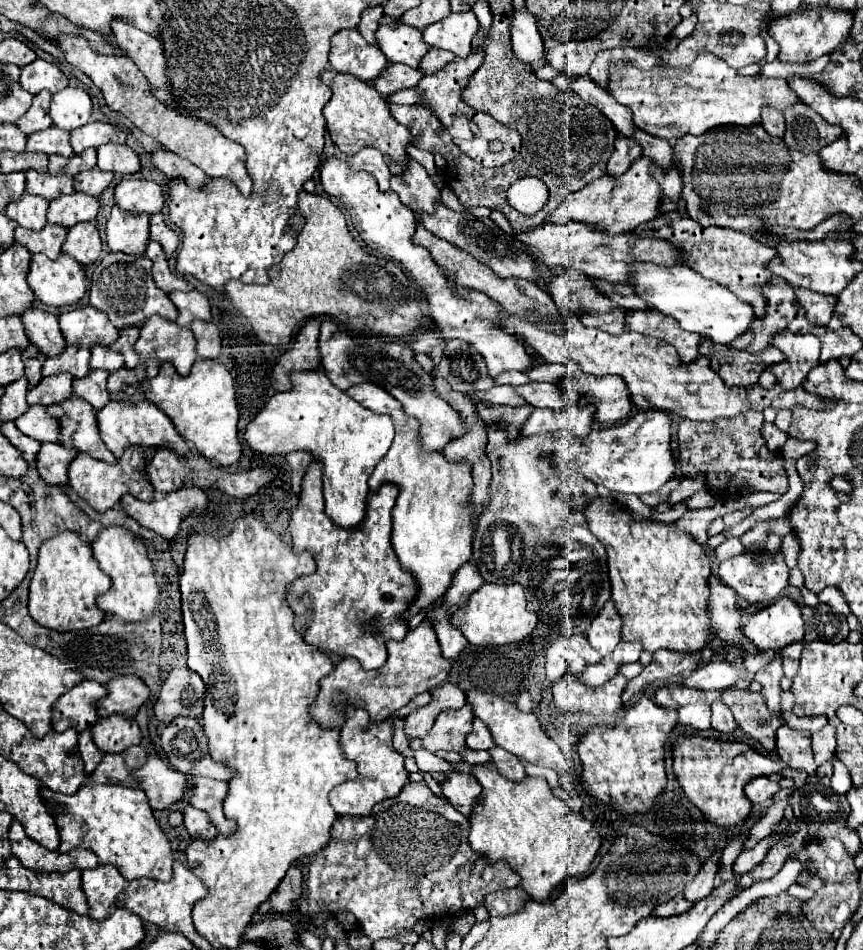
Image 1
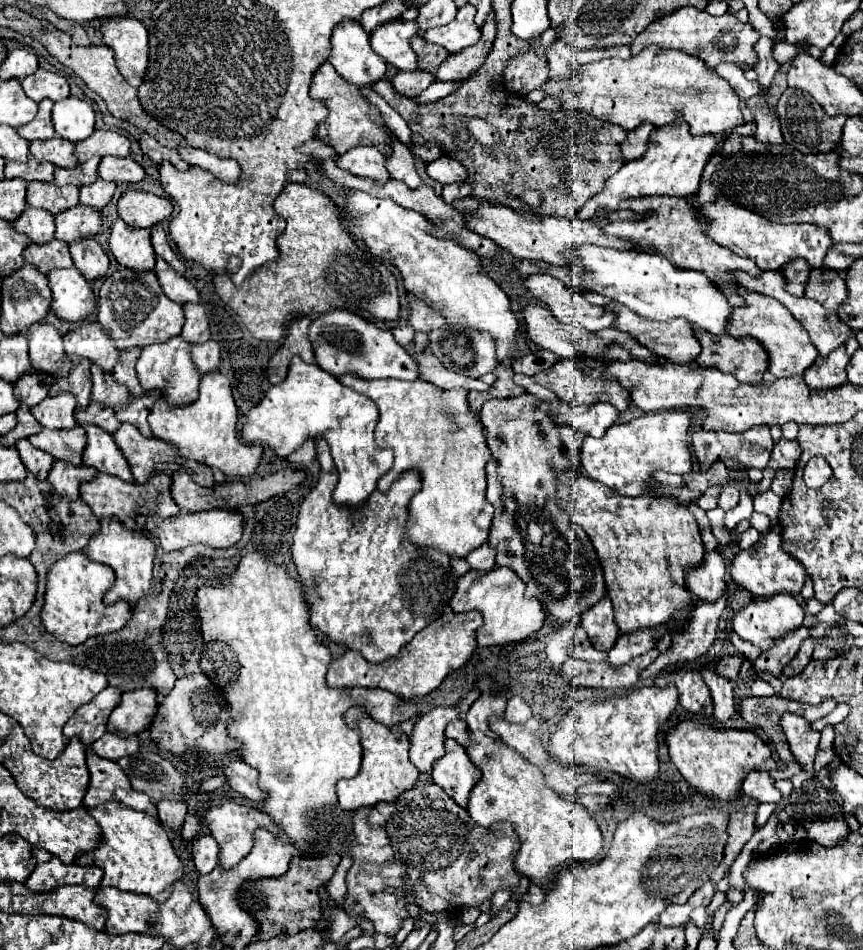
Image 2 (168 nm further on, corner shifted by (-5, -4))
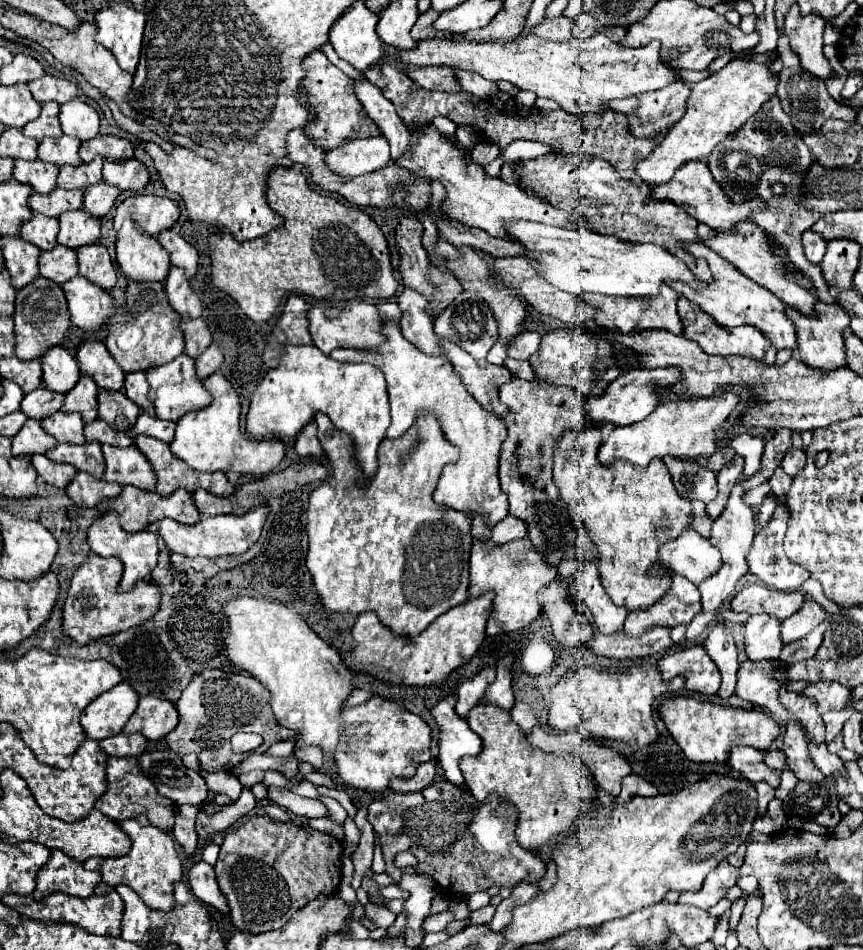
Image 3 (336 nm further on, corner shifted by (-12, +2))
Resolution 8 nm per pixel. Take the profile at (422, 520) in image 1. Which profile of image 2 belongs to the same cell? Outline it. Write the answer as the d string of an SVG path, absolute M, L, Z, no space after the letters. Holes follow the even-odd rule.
M346 377L344 385L370 397L380 409L380 421L376 425L376 445L380 449L394 451L394 467L378 479L378 491L386 491L400 473L416 469L422 475L422 489L410 501L410 519L406 525L406 537L414 545L432 545L434 549L448 553L450 557L464 557L472 549L486 543L494 509L486 501L486 463L490 449L486 445L486 431L478 413L468 407L466 389L440 389L428 381L398 381L398 379L358 379Z

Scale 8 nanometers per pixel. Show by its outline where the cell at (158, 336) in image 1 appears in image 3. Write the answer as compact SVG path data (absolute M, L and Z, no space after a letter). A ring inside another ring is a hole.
M181 353L175 361L165 367L151 367L147 371L147 379L151 385L153 405L159 419L177 421L181 415L185 415L185 411L197 411L199 407L207 407L211 403L211 393L203 387L203 381L197 377L195 361L187 353Z

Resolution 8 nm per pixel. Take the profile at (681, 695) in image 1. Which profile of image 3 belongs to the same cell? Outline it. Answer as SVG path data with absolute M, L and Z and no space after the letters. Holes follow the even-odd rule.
M701 645L661 657L657 663L657 669L661 671L665 681L671 681L675 675L683 675L687 681L685 683L687 691L717 695L721 685L719 669Z

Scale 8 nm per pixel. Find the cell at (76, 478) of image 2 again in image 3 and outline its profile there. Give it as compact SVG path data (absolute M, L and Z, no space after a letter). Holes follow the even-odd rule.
M79 471L65 491L79 507L95 507L105 497L117 497L121 493L121 485L107 483L103 479L91 477L85 471Z

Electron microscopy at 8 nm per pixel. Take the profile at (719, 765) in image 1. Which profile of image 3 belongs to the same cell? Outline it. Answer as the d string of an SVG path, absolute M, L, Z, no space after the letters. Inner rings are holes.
M691 697L665 699L659 711L667 725L667 731L671 733L675 743L683 749L685 757L693 763L725 765L731 755L731 747L735 745L747 745L761 753L769 753L773 741L779 737L781 731L779 725L763 711L745 711L735 707L701 703Z

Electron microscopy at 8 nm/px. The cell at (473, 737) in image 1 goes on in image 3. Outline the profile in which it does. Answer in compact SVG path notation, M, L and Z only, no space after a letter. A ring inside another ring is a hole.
M505 657L497 663L497 677L487 687L487 691L483 695L483 703L497 705L505 711L511 711L511 707L515 705L513 689L511 689L511 659L509 657Z

